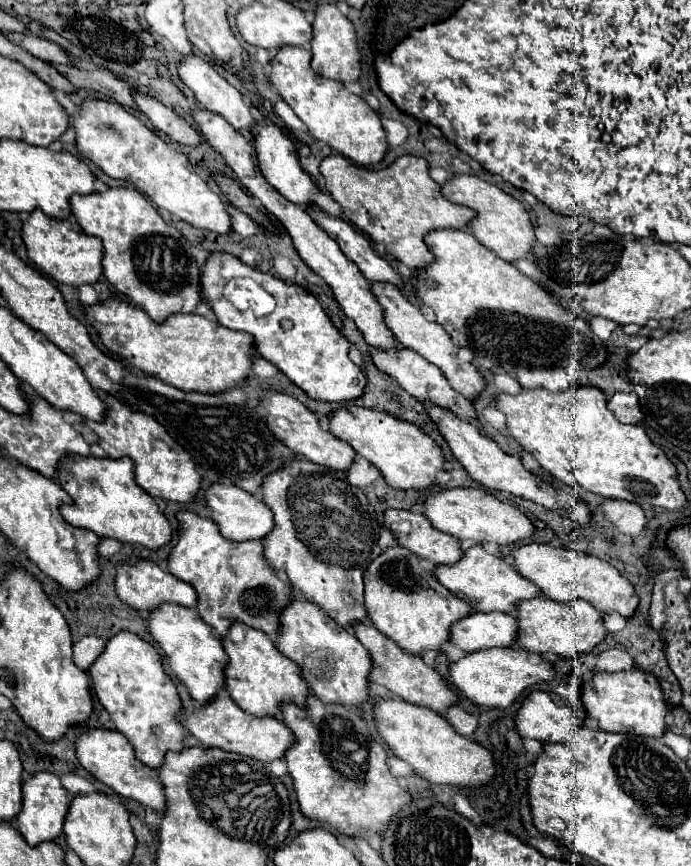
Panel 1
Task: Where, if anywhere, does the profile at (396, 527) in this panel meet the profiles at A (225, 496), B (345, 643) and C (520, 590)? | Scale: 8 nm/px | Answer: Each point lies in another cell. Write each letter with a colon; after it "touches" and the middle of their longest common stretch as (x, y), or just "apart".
A: apart
B: apart
C: touches (449, 564)

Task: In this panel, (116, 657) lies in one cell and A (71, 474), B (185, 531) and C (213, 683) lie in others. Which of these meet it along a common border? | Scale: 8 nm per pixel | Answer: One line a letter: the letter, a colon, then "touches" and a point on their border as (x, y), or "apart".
A: apart
B: apart
C: touches (164, 662)

